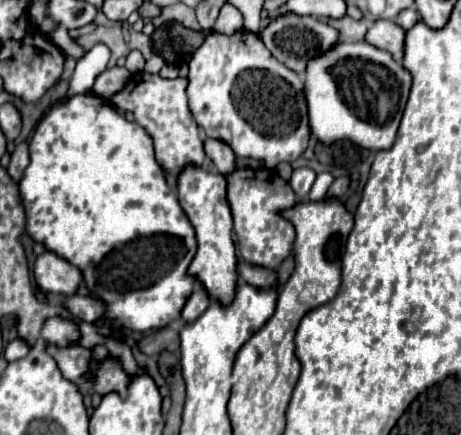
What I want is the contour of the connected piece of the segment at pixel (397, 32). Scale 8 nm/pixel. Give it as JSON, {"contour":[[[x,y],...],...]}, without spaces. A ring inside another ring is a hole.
{"contour":[[[377,20],[375,26],[367,32],[365,40],[381,50],[391,52],[393,58],[401,62],[405,56],[405,36],[407,32],[395,20]]]}

